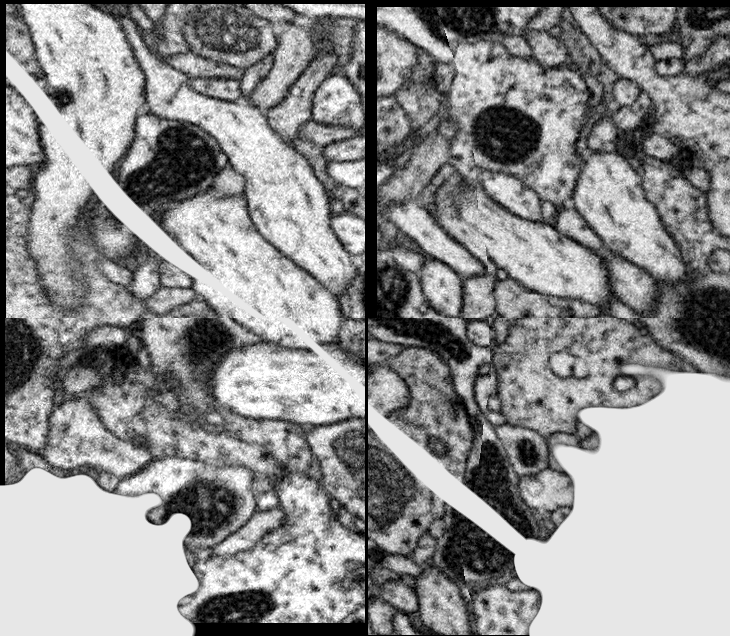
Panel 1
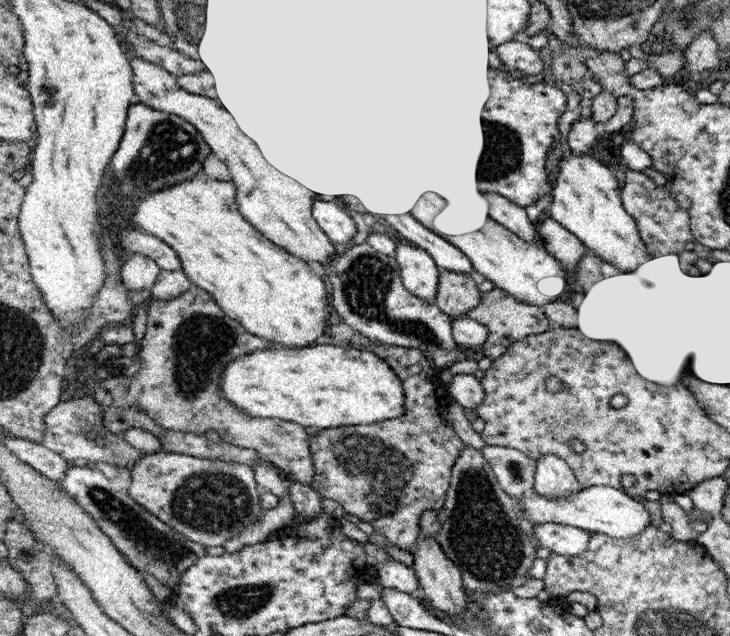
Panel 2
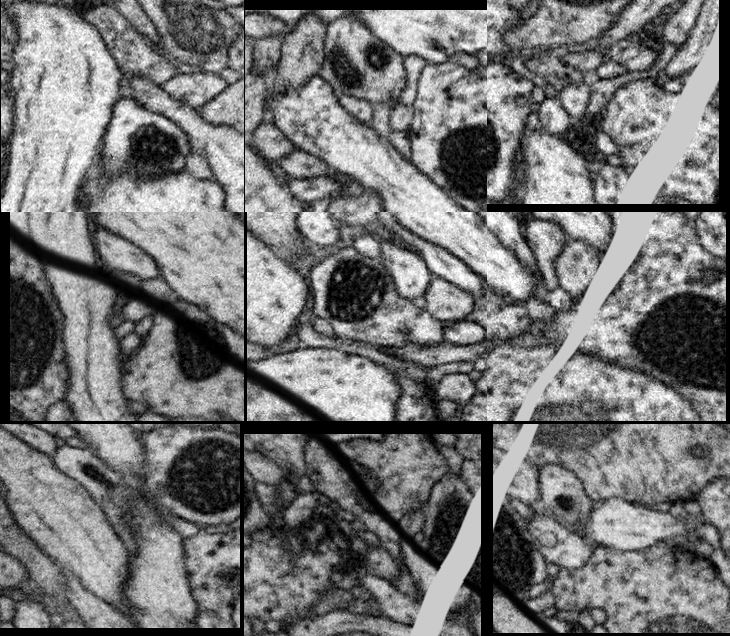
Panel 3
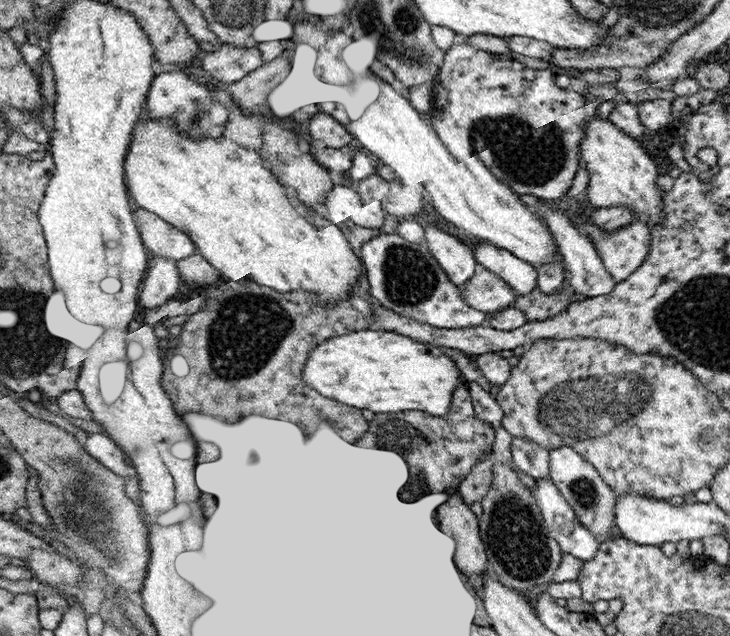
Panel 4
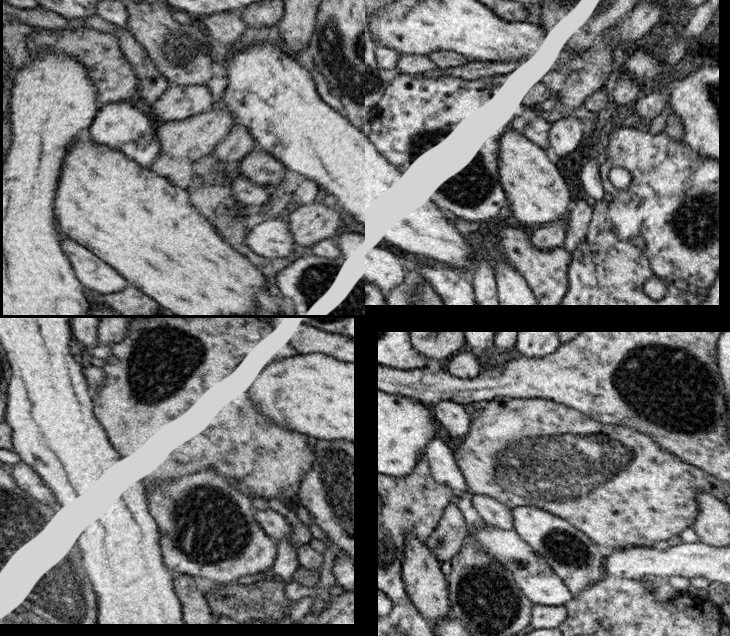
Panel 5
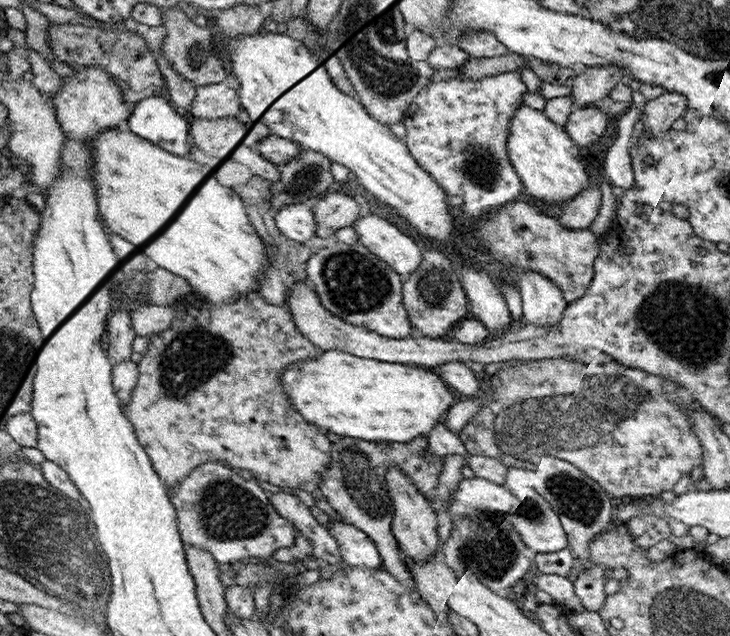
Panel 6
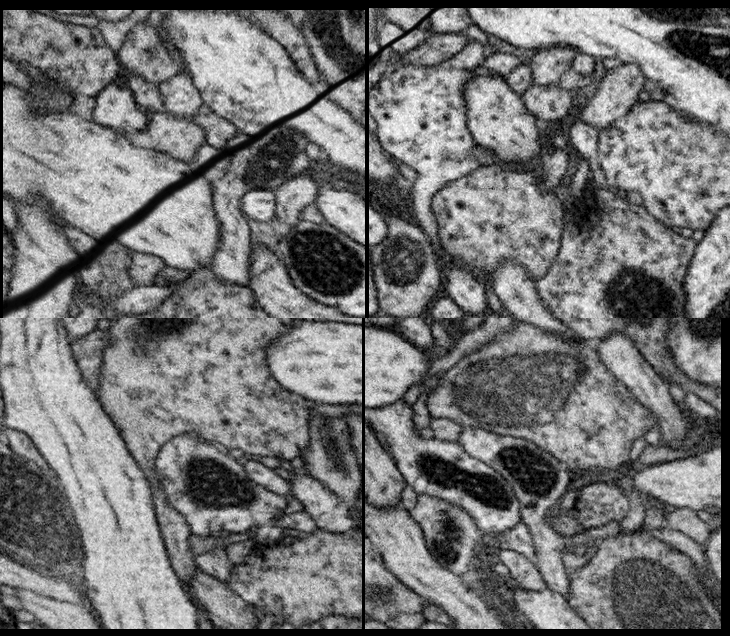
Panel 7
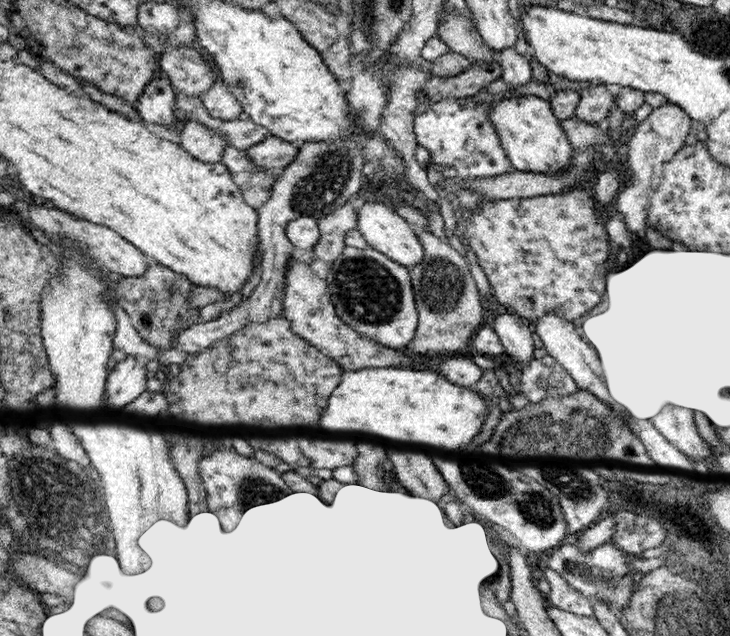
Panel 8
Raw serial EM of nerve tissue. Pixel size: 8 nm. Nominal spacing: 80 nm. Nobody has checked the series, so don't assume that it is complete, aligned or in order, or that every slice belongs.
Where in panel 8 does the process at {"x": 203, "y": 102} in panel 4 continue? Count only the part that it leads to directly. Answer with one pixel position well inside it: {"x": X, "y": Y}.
{"x": 157, "y": 105}

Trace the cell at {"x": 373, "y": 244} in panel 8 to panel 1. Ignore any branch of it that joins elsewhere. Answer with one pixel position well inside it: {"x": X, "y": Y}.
{"x": 442, "y": 284}

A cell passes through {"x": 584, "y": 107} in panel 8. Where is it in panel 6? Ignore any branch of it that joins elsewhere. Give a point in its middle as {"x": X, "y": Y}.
{"x": 597, "y": 83}

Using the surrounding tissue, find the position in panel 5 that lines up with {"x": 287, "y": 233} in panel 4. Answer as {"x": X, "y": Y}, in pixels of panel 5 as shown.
{"x": 217, "y": 267}

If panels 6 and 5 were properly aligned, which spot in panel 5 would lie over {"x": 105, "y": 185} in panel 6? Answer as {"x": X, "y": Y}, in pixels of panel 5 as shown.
{"x": 57, "y": 187}

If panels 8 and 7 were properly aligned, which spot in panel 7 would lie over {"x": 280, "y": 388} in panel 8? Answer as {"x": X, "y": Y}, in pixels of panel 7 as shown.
{"x": 235, "y": 334}

